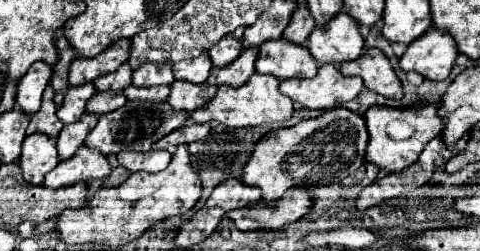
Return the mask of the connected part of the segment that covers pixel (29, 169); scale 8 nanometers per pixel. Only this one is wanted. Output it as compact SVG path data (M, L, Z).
M42 133L28 135L22 145L22 155L18 163L28 183L42 185L44 175L60 163L58 151L56 151L56 139L42 135Z

